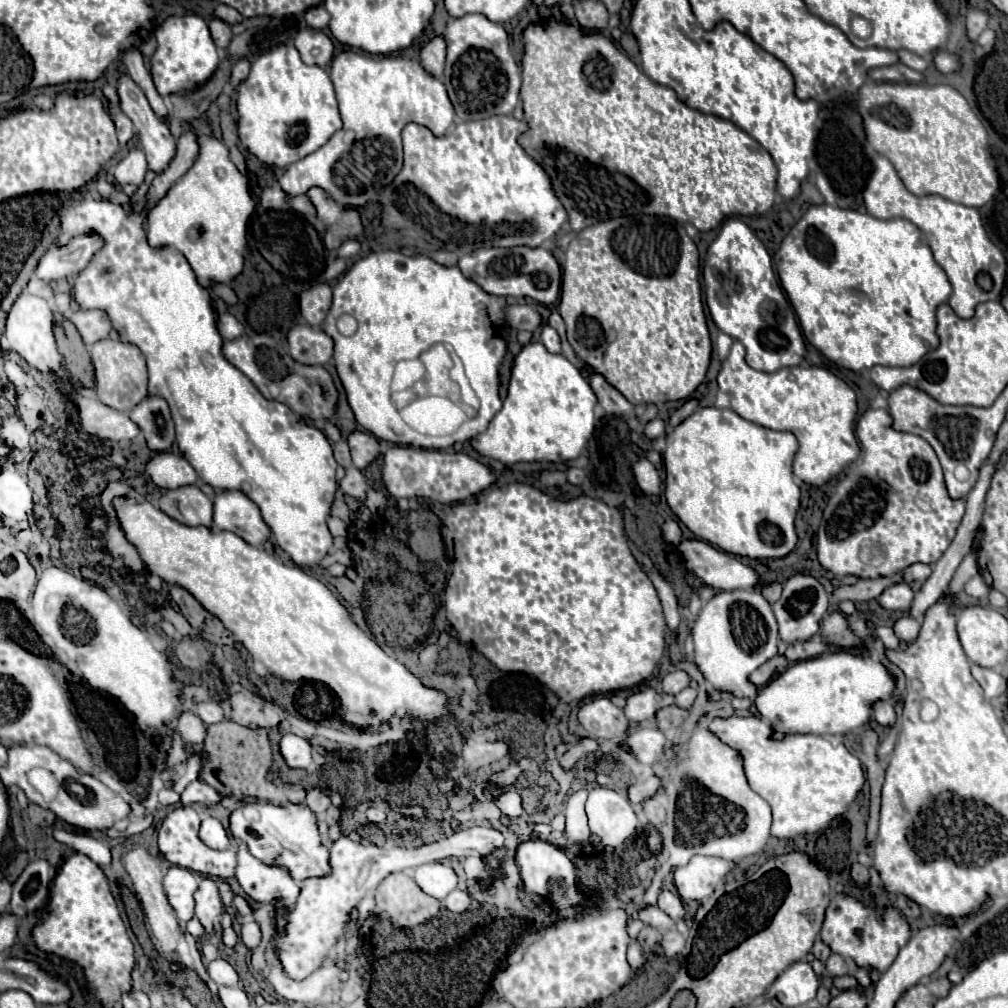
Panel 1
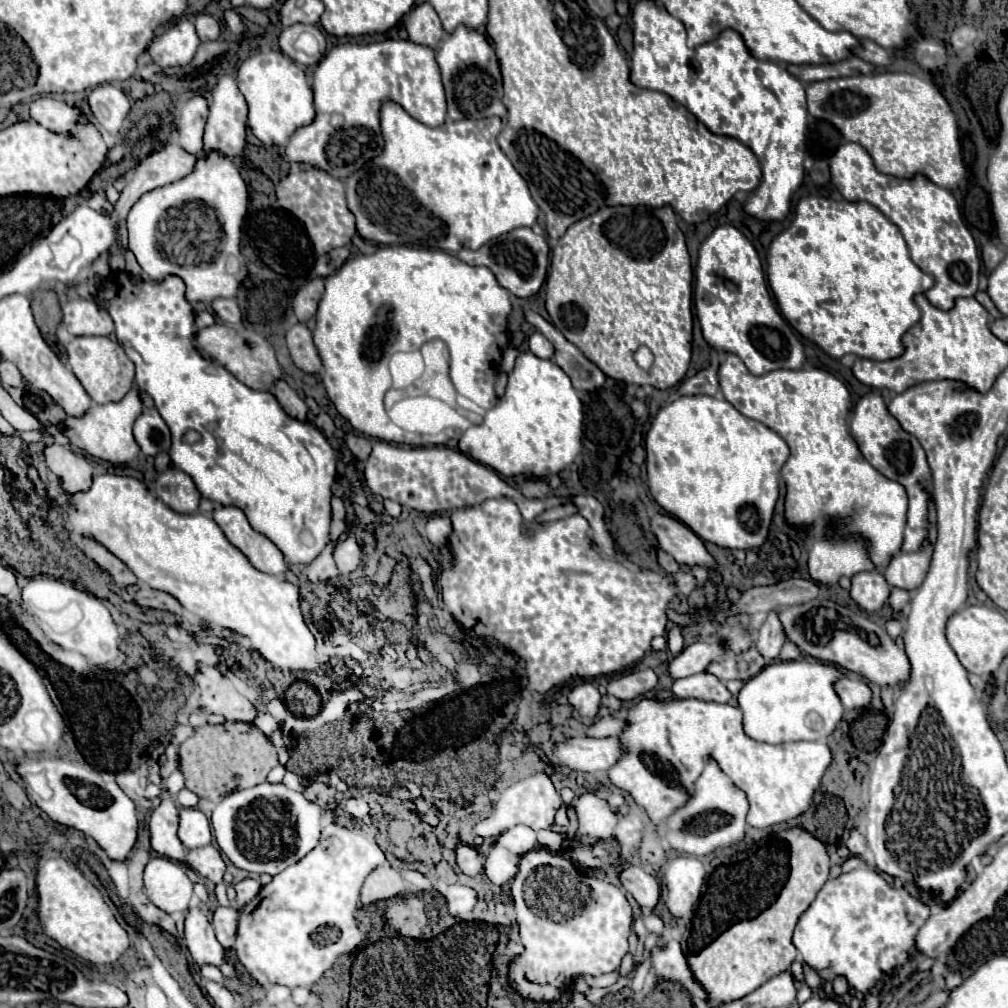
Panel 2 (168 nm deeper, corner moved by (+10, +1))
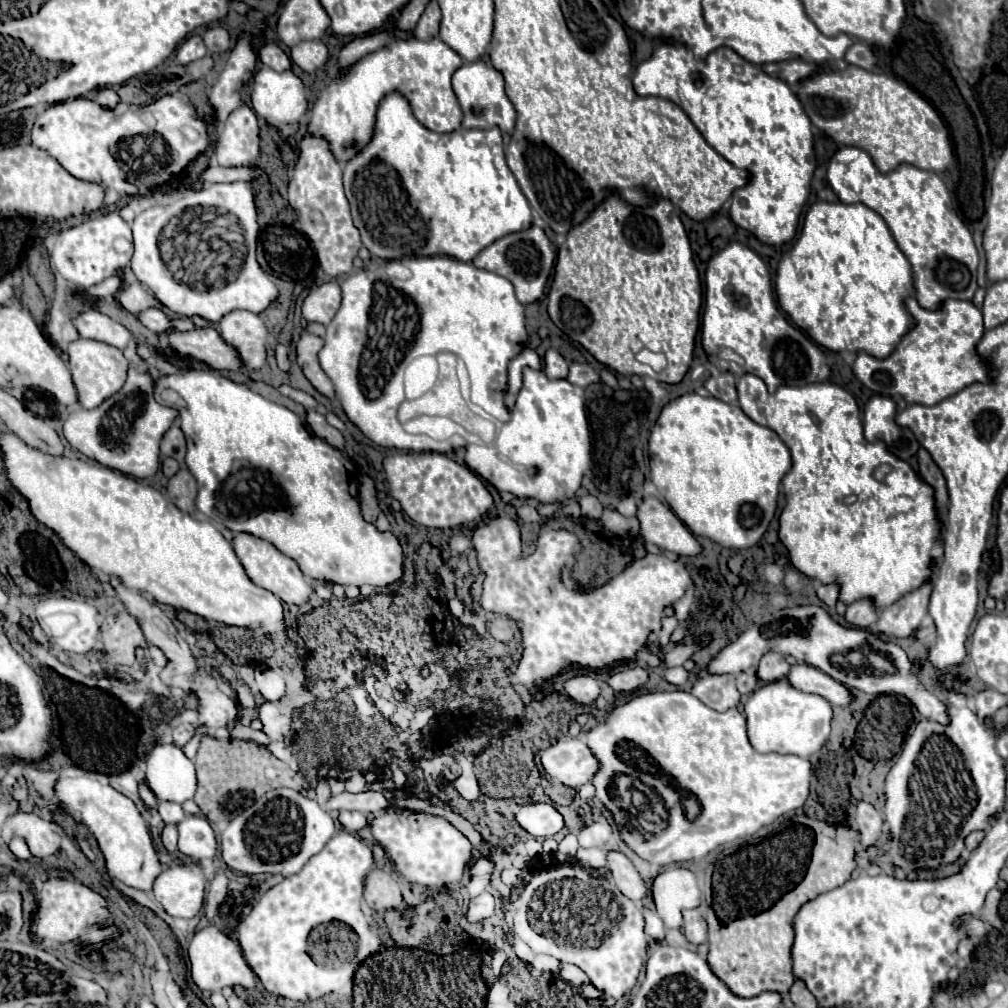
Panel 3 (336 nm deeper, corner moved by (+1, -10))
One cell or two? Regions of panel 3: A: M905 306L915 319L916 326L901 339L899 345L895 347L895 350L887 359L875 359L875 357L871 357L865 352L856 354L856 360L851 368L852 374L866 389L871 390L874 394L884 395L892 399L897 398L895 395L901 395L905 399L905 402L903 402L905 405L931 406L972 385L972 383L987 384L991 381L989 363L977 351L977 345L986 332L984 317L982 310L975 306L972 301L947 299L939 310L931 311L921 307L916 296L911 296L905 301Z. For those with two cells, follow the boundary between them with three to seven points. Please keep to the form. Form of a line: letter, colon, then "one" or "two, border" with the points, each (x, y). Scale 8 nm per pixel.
A: one

